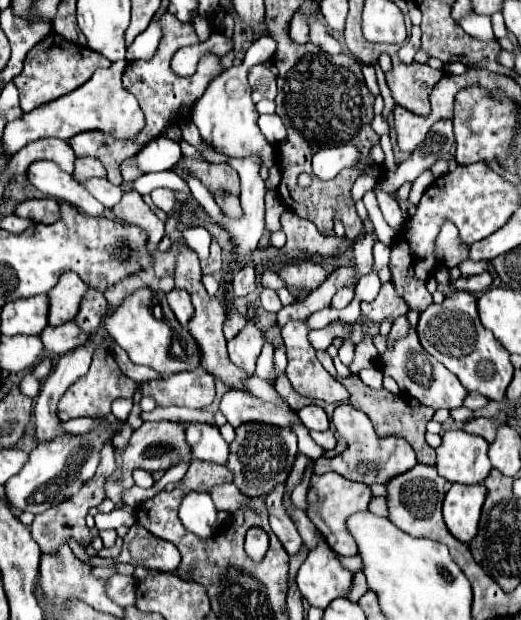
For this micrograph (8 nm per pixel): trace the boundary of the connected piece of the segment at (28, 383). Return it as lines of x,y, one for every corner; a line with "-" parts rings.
28,372
28,374
22,378
22,382
20,382
22,394
26,394
26,396
32,398
32,400
38,396
38,388
40,388
40,382
32,376
32,372

